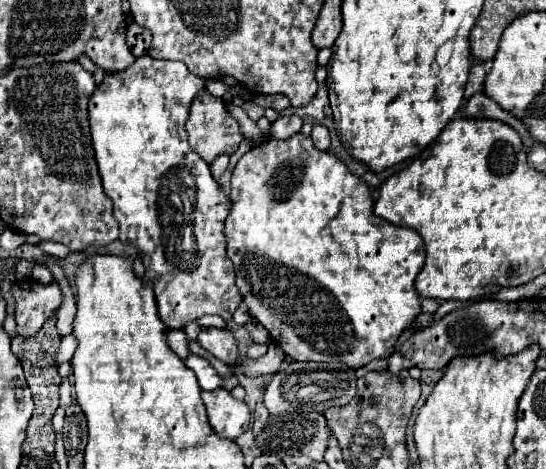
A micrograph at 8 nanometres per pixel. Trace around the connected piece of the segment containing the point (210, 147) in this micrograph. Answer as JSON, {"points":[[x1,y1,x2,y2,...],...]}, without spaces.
{"points":[[205,89,201,93,197,93,197,97,193,99,193,105,191,105,189,119,187,119,187,125,185,127,187,127,187,133,189,133,189,145,191,145,191,149,205,163,211,163,221,153,233,153,239,147,241,139,243,139,243,135,239,131,239,125,229,115,223,99,209,95]]}

